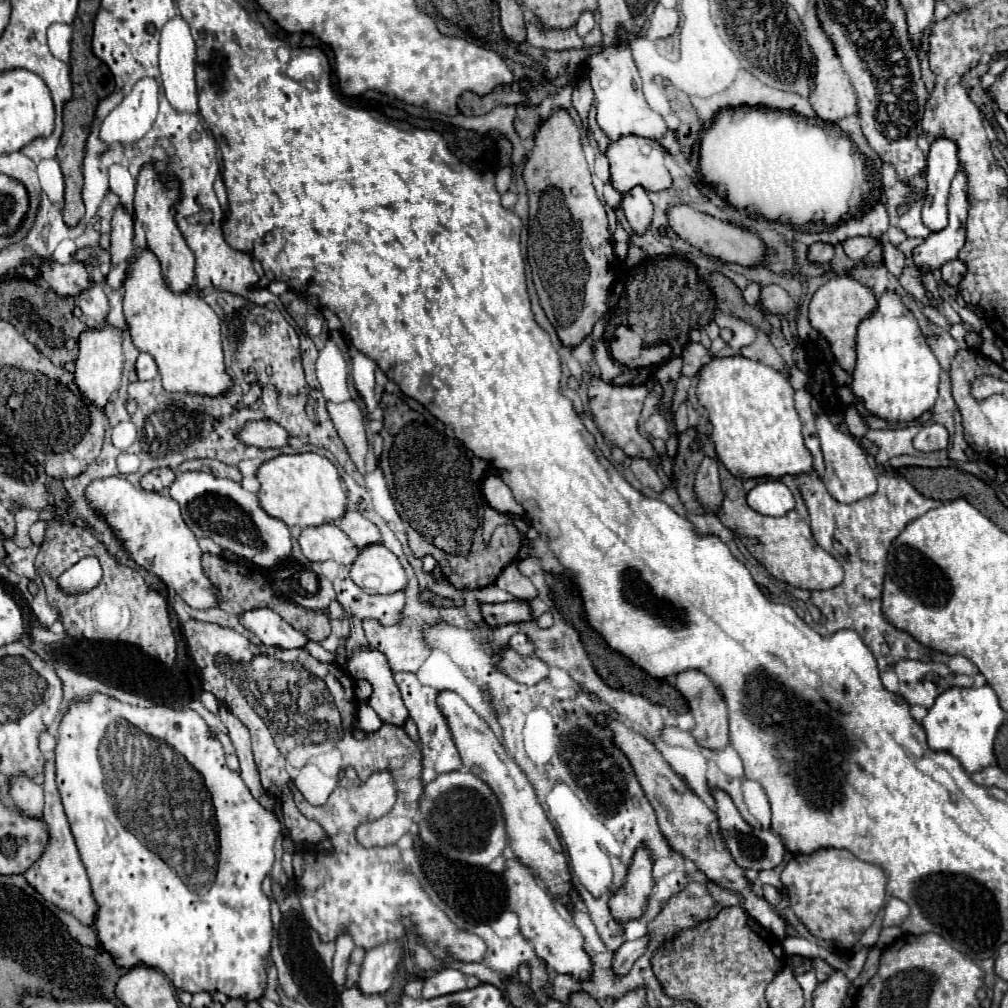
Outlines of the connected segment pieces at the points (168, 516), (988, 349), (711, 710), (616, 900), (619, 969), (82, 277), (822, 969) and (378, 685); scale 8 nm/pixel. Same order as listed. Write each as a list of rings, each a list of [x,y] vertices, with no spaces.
[[[108,477],[92,481],[86,489],[90,505],[100,511],[124,541],[130,559],[146,571],[158,575],[168,589],[174,589],[190,607],[210,609],[218,605],[218,589],[202,569],[202,551],[190,527],[180,515],[178,503],[168,495],[136,489],[124,477]]]
[[[982,333],[982,347],[980,347],[980,351],[986,355],[986,357],[990,357],[994,363],[998,363],[998,365],[1002,365],[1002,353],[1000,353],[1000,349],[996,347],[996,343],[994,343],[994,335],[992,333],[988,333],[988,335],[984,335]]]
[[[684,671],[684,673],[676,675],[676,687],[688,699],[690,711],[696,719],[696,727],[692,731],[694,739],[706,749],[716,749],[716,751],[724,749],[730,741],[730,737],[728,737],[728,709],[726,709],[726,703],[722,699],[720,691],[714,687],[714,683],[710,683],[710,679],[700,671]]]
[[[640,847],[634,855],[634,861],[628,869],[624,889],[616,891],[610,899],[610,913],[618,923],[628,923],[640,919],[648,905],[648,895],[654,887],[652,877],[652,859],[650,853]]]
[[[642,935],[640,939],[634,939],[634,941],[626,941],[618,951],[616,951],[616,957],[614,957],[614,971],[618,975],[626,975],[630,971],[630,967],[634,965],[634,961],[646,953],[648,949],[648,943],[650,943],[650,935]]]
[[[74,261],[68,265],[42,265],[42,277],[44,281],[48,281],[48,285],[58,291],[58,295],[70,295],[76,297],[82,291],[90,289],[90,273],[88,267]]]
[[[812,959],[814,961],[814,971],[816,971],[816,977],[818,977],[818,981],[826,981],[828,979],[828,975],[834,971],[824,959]]]
[[[358,649],[346,663],[346,671],[354,679],[366,679],[372,683],[374,693],[368,699],[368,705],[378,713],[378,717],[392,725],[404,725],[408,719],[402,697],[388,667],[386,655],[376,649]]]

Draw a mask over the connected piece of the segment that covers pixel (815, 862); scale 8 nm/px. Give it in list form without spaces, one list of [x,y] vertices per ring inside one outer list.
[[[828,847],[810,855],[792,855],[780,881],[786,887],[794,915],[814,937],[834,943],[840,953],[850,953],[854,949],[886,899],[886,873],[872,863],[856,859],[846,849]]]

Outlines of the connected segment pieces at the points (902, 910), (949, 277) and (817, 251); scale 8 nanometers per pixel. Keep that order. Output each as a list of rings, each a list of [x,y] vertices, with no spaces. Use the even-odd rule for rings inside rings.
[[[892,897],[884,909],[884,927],[892,927],[892,925],[900,925],[908,913],[910,913],[910,907],[906,907],[906,903],[902,903],[900,899]]]
[[[954,259],[954,261],[948,261],[940,271],[942,271],[942,281],[946,285],[958,287],[958,283],[962,281],[962,277],[966,275],[966,265],[962,261]]]
[[[818,241],[818,243],[814,243],[812,247],[810,247],[810,255],[808,255],[812,261],[818,261],[818,263],[828,263],[828,261],[832,261],[832,257],[834,257],[834,245],[832,243],[822,243],[822,241]]]

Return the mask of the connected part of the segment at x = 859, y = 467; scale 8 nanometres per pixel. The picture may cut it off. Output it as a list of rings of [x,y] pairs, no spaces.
[[[820,415],[816,419],[816,427],[818,427],[818,439],[820,439],[822,455],[824,455],[824,465],[826,465],[826,473],[822,481],[828,493],[840,503],[854,503],[858,499],[864,499],[876,493],[876,485],[878,485],[876,475],[866,461],[866,453],[854,443],[854,439],[842,433],[838,427],[834,427],[826,415]]]

